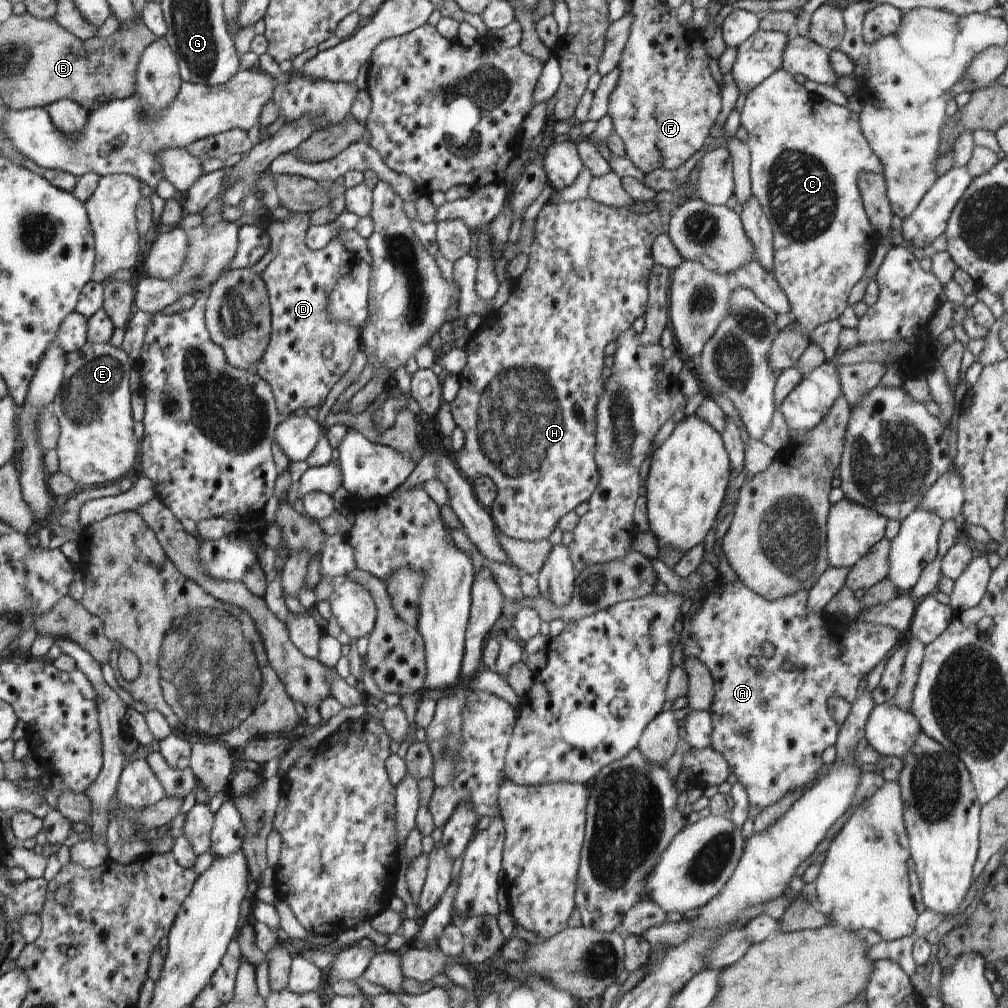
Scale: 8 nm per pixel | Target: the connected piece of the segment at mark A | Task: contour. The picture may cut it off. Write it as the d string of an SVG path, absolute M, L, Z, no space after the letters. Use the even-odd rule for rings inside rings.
M732 575L732 580L724 582L720 587L720 598L706 597L703 600L703 605L695 612L696 616L691 616L688 620L684 620L681 638L679 639L679 642L682 643L683 658L694 657L701 660L713 678L713 701L708 710L711 714L713 724L710 746L715 751L719 751L728 763L731 773L734 772L736 774L737 780L746 789L749 800L748 817L750 818L755 818L757 814L760 814L761 810L769 807L772 803L778 802L787 792L796 789L804 790L822 778L825 770L825 765L822 762L822 752L828 746L835 745L840 728L830 714L829 699L832 697L842 697L852 704L856 700L856 690L858 690L860 680L867 676L873 668L876 668L876 664L883 658L886 658L888 652L894 650L894 646L898 642L899 632L895 628L859 621L858 619L851 622L843 622L835 616L825 615L824 612L817 613L807 610L807 595L807 590L801 590L794 594L786 595L781 599L769 601L762 598L759 594L752 592L740 579ZM766 640L775 648L774 655L771 658L766 657L762 650L762 644ZM750 656L754 656L758 660L758 666L754 669L748 665L748 658Z

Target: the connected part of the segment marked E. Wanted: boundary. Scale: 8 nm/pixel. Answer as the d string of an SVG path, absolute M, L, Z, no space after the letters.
M86 343L78 350L72 351L70 354L66 354L66 370L64 372L64 382L56 396L54 402L50 406L51 410L56 410L56 418L60 418L60 446L56 445L58 454L58 471L62 474L67 474L76 484L80 486L98 486L104 482L118 482L134 464L136 464L136 456L138 456L138 440L134 436L134 421L133 416L130 416L130 390L128 390L128 378L130 378L130 370L132 370L132 364L130 364L130 357L120 347L116 348L110 345L110 343Z

